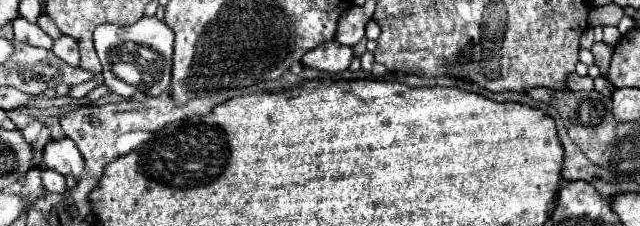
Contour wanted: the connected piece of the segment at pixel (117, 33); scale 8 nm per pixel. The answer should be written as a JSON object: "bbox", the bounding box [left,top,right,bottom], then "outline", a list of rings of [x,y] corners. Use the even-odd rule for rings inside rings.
{"bbox":[94,16,174,98],"outline":[[[144,16],[138,22],[130,24],[130,26],[120,26],[120,24],[102,24],[96,28],[94,32],[94,46],[98,52],[98,58],[102,62],[102,76],[104,76],[104,84],[108,84],[112,88],[112,92],[130,98],[138,92],[150,94],[150,96],[160,96],[162,92],[166,92],[170,88],[170,80],[172,80],[172,54],[174,54],[174,32],[172,28],[156,18],[156,16]],[[116,62],[130,62],[134,64],[140,72],[142,72],[142,82],[132,86],[126,82],[110,82],[110,68]]]}

